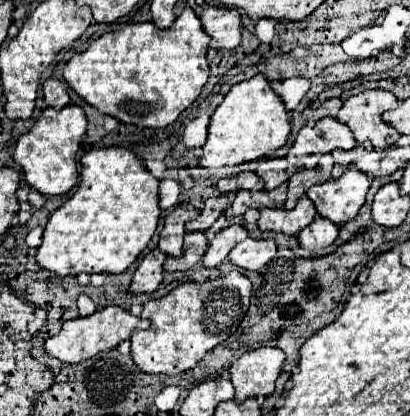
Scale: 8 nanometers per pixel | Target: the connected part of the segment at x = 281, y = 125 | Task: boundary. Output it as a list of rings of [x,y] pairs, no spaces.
[[[255,75],[253,79],[233,85],[231,91],[225,95],[223,103],[215,109],[209,123],[209,137],[203,145],[201,167],[233,167],[269,157],[287,143],[289,133],[289,111],[285,109],[281,97],[271,89],[269,81],[263,75]]]

